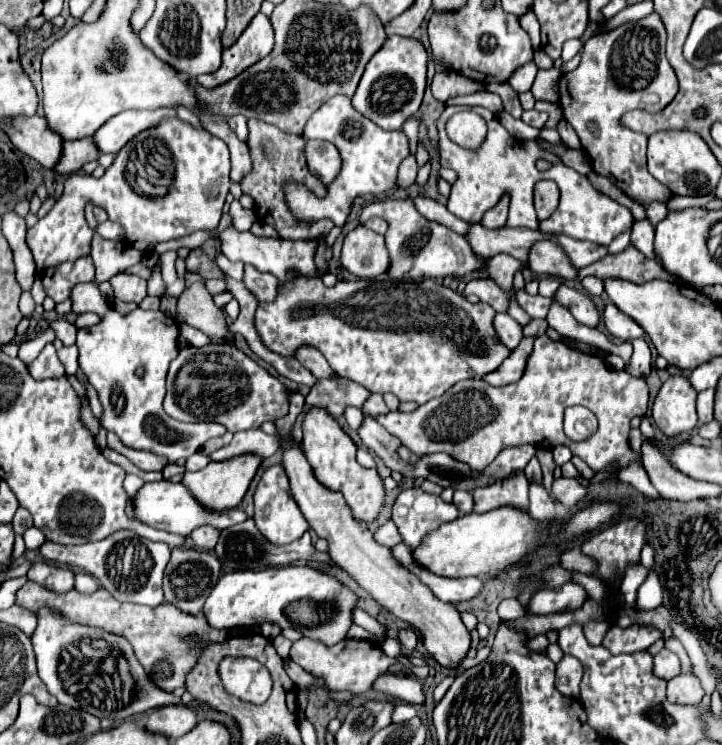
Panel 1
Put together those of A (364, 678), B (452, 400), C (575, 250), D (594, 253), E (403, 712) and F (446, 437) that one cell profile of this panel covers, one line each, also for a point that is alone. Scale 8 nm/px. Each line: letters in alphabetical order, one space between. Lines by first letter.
A
B F
C D
E

